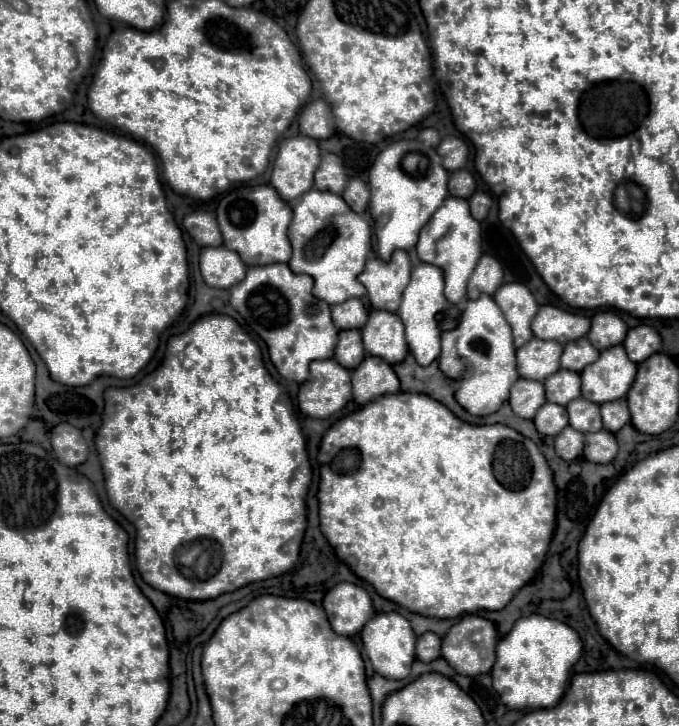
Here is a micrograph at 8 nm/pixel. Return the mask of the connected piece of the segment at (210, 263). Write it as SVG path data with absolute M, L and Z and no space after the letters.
M204 247L200 253L200 273L210 287L230 289L246 277L246 265L238 253L226 247Z

